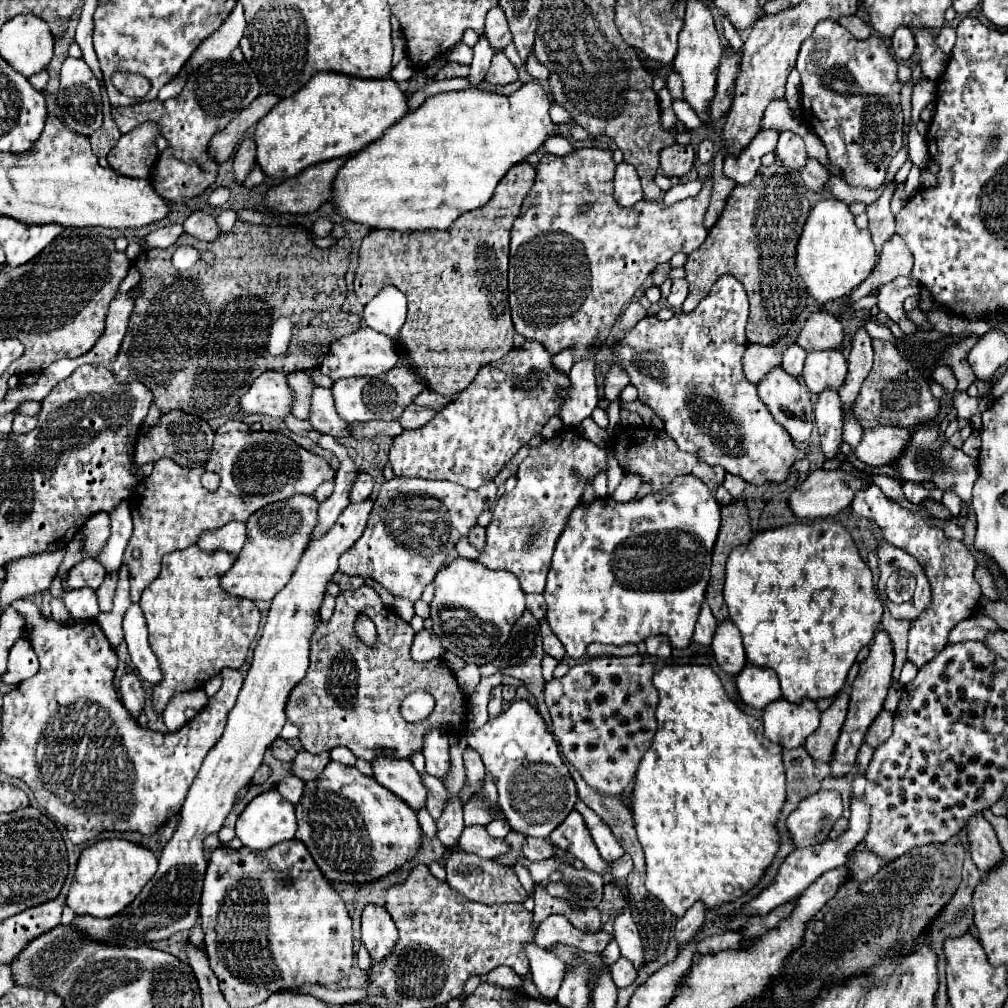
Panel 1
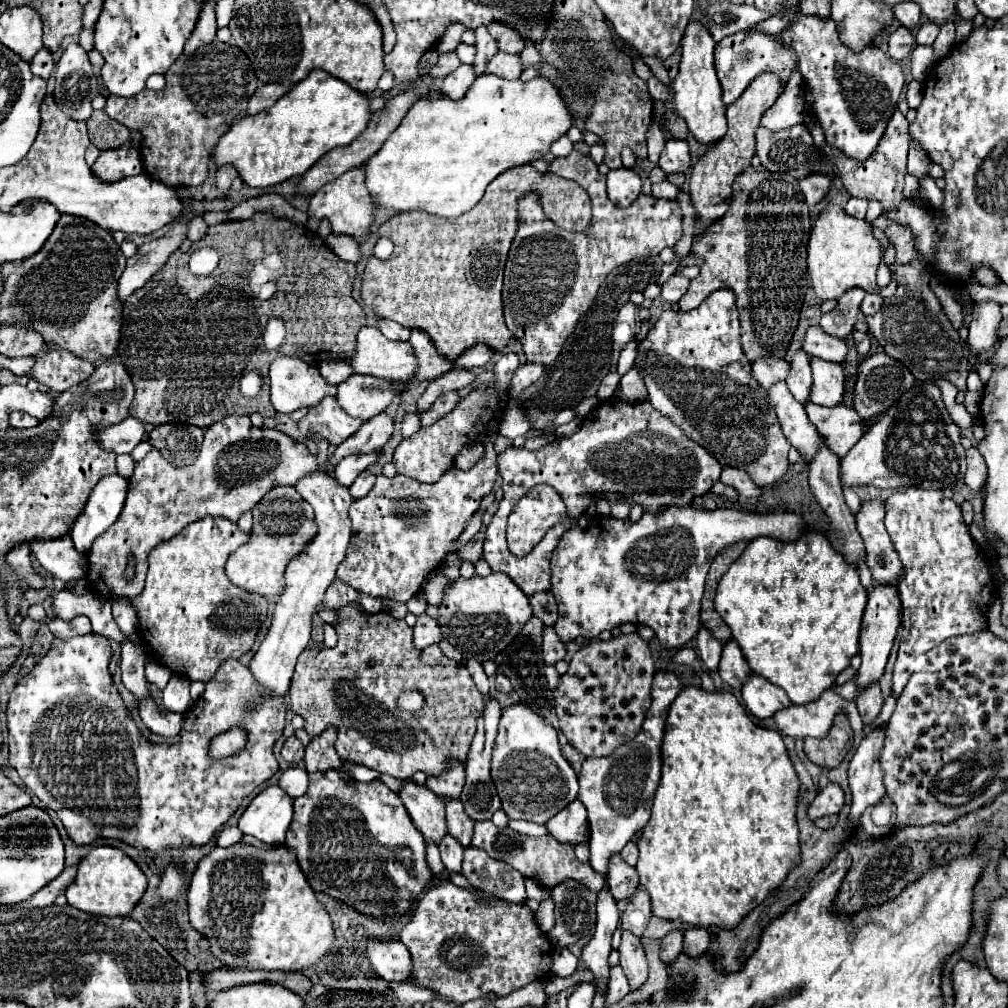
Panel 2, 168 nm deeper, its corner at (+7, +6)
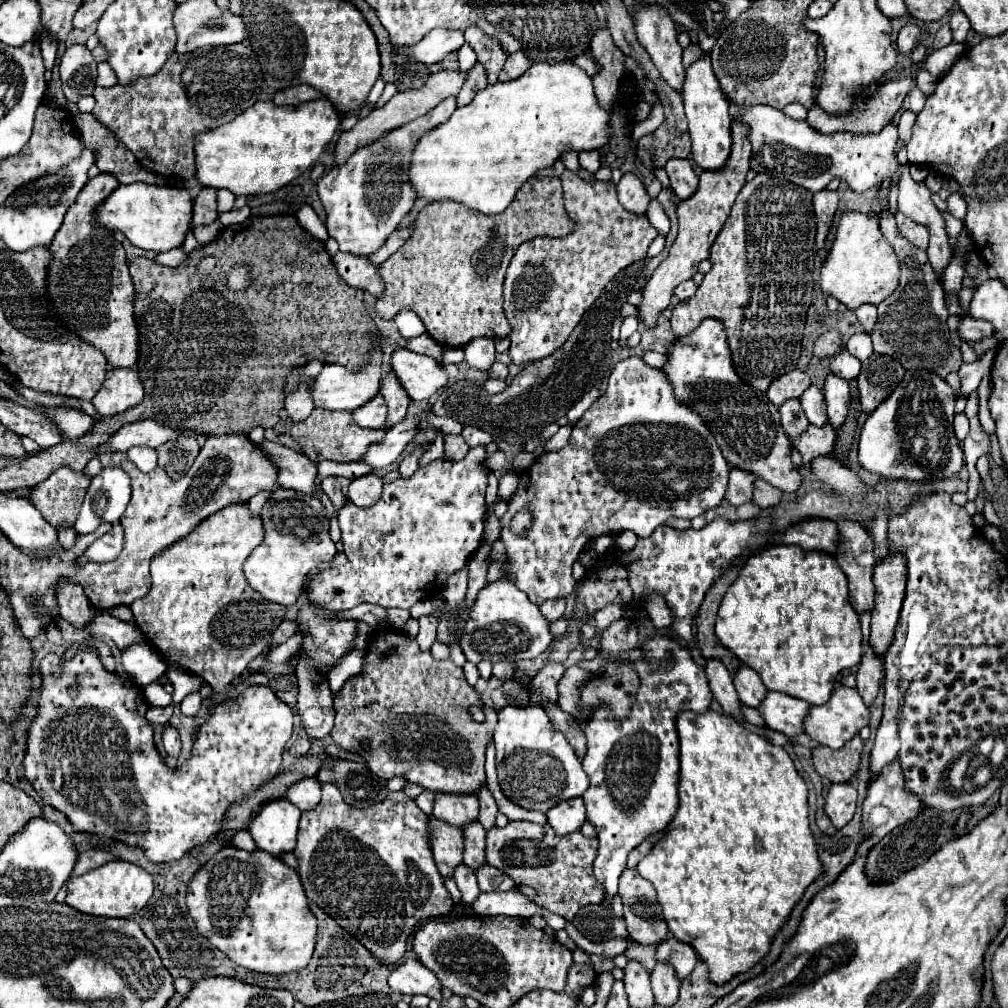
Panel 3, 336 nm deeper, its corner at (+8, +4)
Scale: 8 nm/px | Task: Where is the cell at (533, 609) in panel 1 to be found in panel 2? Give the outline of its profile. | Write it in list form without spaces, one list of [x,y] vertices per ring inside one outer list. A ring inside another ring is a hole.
[[[534,593],[534,597],[530,597],[530,605],[534,609],[534,615],[540,617],[548,627],[552,627],[558,619],[558,605],[554,595],[550,593]]]

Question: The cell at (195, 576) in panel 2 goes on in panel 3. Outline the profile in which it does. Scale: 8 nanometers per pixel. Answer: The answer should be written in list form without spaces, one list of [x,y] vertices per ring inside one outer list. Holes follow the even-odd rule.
[[[229,505],[227,509],[221,509],[201,521],[197,529],[193,529],[181,541],[169,545],[169,549],[159,553],[159,557],[153,557],[151,591],[139,601],[131,603],[135,623],[143,637],[161,653],[167,653],[167,657],[171,655],[175,665],[203,677],[203,681],[209,683],[215,693],[229,693],[235,677],[239,677],[251,659],[255,659],[269,645],[269,639],[285,613],[285,607],[265,601],[259,593],[255,593],[241,569],[243,561],[261,543],[261,539],[261,519],[253,517],[245,505]]]

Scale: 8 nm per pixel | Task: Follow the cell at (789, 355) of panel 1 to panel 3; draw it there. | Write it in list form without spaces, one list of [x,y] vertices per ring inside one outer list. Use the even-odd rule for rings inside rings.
[[[811,385],[809,389],[805,389],[799,403],[801,403],[801,407],[803,407],[811,425],[825,425],[825,421],[827,421],[825,399],[823,399],[823,393],[817,385]]]

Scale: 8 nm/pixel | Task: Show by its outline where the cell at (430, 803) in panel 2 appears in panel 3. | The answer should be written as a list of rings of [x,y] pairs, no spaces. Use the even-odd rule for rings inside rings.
[[[427,817],[429,821],[429,843],[433,849],[433,857],[437,869],[443,877],[451,877],[453,869],[463,861],[463,833],[461,829],[453,829],[453,825],[445,825],[437,821],[437,817]]]

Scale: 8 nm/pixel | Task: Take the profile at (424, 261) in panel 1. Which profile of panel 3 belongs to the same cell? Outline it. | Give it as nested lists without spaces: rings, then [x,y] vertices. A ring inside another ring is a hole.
[[[531,177],[529,181],[525,181],[525,185],[521,185],[521,191],[517,191],[517,197],[509,205],[509,209],[505,209],[505,213],[499,213],[497,217],[477,213],[475,209],[453,201],[429,203],[427,207],[423,207],[423,211],[419,211],[409,239],[385,263],[379,265],[385,289],[379,297],[375,297],[373,309],[385,321],[395,319],[395,315],[401,311],[417,313],[427,333],[443,347],[465,347],[475,337],[507,337],[509,323],[503,313],[503,279],[513,253],[523,241],[539,235],[565,237],[573,233],[575,227],[577,223],[565,213],[559,177]]]

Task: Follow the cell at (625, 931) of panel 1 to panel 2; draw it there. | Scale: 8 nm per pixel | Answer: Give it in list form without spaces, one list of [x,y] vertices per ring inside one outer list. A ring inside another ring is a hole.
[[[624,931],[618,951],[620,951],[620,967],[624,969],[624,975],[630,981],[630,989],[634,991],[642,987],[648,981],[648,963],[640,937]]]

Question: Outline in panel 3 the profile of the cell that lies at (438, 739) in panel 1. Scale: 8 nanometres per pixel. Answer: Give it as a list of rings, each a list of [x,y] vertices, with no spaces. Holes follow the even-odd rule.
[[[435,793],[433,815],[455,827],[477,819],[479,803],[473,793]]]

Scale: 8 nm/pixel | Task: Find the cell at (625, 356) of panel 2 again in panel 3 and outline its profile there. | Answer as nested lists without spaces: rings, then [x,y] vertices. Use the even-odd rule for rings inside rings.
[[[625,317],[623,319],[623,325],[621,325],[621,339],[619,339],[619,345],[625,347],[627,345],[627,339],[629,335],[633,335],[637,331],[637,317]]]

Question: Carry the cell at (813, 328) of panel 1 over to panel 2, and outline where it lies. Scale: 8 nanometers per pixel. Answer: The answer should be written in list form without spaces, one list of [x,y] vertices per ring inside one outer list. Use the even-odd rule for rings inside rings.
[[[820,327],[808,329],[802,349],[812,357],[818,357],[830,363],[844,363],[848,353],[846,343],[842,339],[834,339],[832,335],[822,335]]]

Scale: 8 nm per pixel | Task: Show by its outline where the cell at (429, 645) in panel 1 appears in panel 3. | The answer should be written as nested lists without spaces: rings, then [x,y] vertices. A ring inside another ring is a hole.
[[[433,615],[419,617],[419,633],[415,639],[417,639],[421,651],[427,651],[433,645],[435,637],[437,637],[437,619]]]

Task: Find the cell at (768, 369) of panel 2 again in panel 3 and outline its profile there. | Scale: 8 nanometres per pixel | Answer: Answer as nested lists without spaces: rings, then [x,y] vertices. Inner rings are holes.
[[[793,369],[781,377],[777,377],[777,381],[773,381],[773,385],[769,385],[767,389],[767,397],[775,403],[781,405],[785,399],[799,399],[801,393],[811,385],[811,379],[807,373]]]

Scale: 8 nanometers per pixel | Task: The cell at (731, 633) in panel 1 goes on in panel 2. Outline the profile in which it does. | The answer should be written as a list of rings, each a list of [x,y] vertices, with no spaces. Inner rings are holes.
[[[734,641],[726,643],[722,653],[724,653],[724,655],[722,655],[722,659],[720,659],[720,669],[718,669],[718,673],[720,673],[720,677],[722,677],[732,689],[740,691],[742,685],[746,683],[746,679],[752,675],[752,669],[748,667],[748,663],[746,663],[746,659],[744,659],[740,647],[738,647]]]

